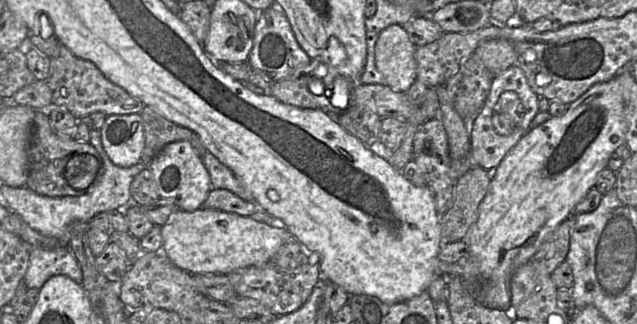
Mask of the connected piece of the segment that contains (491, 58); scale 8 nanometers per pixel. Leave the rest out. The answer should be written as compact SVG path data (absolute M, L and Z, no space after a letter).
M501 39L482 42L474 54L494 76L515 65L517 60L512 44Z

